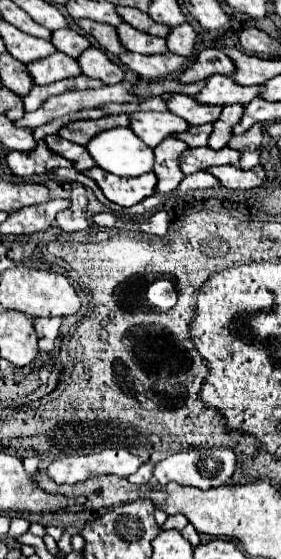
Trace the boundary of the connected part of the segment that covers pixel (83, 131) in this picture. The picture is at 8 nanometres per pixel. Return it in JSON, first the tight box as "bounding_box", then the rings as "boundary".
{"bounding_box":[59,114,129,144],"boundary":[[[119,114],[119,116],[105,116],[99,120],[79,120],[69,126],[65,126],[59,136],[65,140],[71,140],[75,144],[89,144],[93,136],[97,136],[103,130],[111,130],[117,126],[129,126],[129,114]]]}

